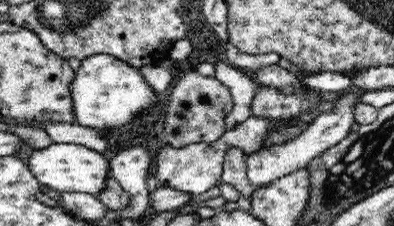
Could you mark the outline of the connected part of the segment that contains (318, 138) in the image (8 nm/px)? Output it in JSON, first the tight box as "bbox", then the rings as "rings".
{"bbox":[246,90,362,188],"rings":[[[354,90],[349,93],[342,93],[336,97],[333,108],[316,116],[312,123],[306,127],[306,131],[302,131],[296,139],[290,139],[282,145],[272,145],[266,149],[263,149],[262,146],[261,149],[252,150],[250,154],[246,155],[247,176],[250,183],[255,188],[261,188],[279,177],[304,168],[311,159],[328,150],[334,144],[341,142],[349,134],[350,127],[354,123],[354,108],[360,101],[360,97],[362,97],[362,93]]]}

